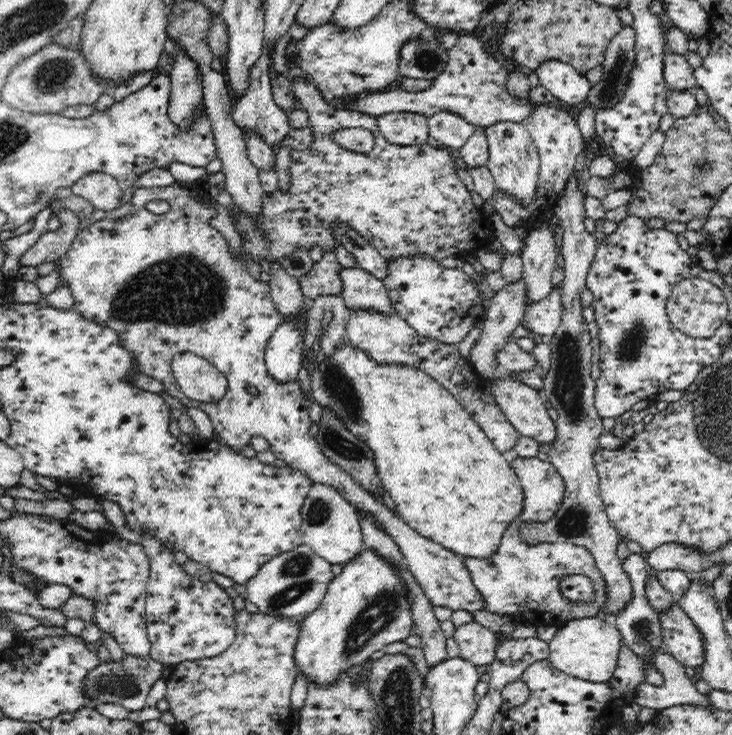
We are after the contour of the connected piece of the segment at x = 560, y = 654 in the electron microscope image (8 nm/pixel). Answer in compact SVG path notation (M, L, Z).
M605 617L581 618L566 621L549 643L549 662L554 668L587 682L601 683L610 680L615 673L620 650L621 634Z

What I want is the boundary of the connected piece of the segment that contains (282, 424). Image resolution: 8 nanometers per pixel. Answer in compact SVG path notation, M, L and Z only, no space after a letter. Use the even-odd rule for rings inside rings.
M174 180L168 186L136 188L130 200L132 209L127 215L114 220L104 216L88 225L79 231L68 252L60 258L59 279L70 286L75 300L74 308L86 318L115 330L120 335L121 343L135 356L139 372L162 381L166 392L178 398L187 408L203 410L212 421L213 432L232 450L239 452L240 448L249 444L252 436L262 436L268 441L276 458L284 460L286 466L300 471L313 483L335 488L360 516L372 516L396 542L411 575L436 606L471 613L482 610L484 602L460 556L418 534L398 512L386 507L378 497L362 488L350 474L342 470L338 463L328 458L309 433L313 423L309 413L310 396L302 389L298 379L279 382L267 371L265 348L285 317L272 302L269 283L252 277L246 265L230 249L224 235L212 227L212 223L219 218L216 201L217 198L208 194L208 187L196 180ZM150 200L166 200L170 210L160 216L153 214L144 208ZM183 351L205 358L226 376L228 388L220 400L203 403L189 399L180 390L171 369L171 360Z

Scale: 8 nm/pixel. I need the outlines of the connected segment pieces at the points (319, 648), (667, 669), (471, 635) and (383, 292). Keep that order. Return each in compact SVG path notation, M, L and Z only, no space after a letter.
M364 548L341 569L329 583L327 594L320 606L301 619L294 659L299 672L304 672L306 678L316 684L332 684L332 680L336 680L336 676L346 668L366 663L374 652L383 650L392 642L404 643L404 640L414 632L410 591L402 577L402 571L395 564L385 560L376 551Z
M656 652L654 663L663 674L664 686L641 683L635 690L633 702L637 702L644 708L655 708L658 711L680 704L712 705L707 695L698 692L692 680L686 676L685 666L678 663L669 653Z
M476 621L455 627L453 637L460 647L459 657L476 666L491 665L501 641L501 637Z
M342 266L338 276L342 281L341 295L348 309L371 308L385 314L393 314L392 303L383 280L359 266Z

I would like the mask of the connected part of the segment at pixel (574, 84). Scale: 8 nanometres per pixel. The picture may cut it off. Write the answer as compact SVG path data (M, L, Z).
M558 60L544 62L534 73L538 75L540 85L547 88L558 100L568 105L586 101L593 87L590 80L581 76L570 64Z

